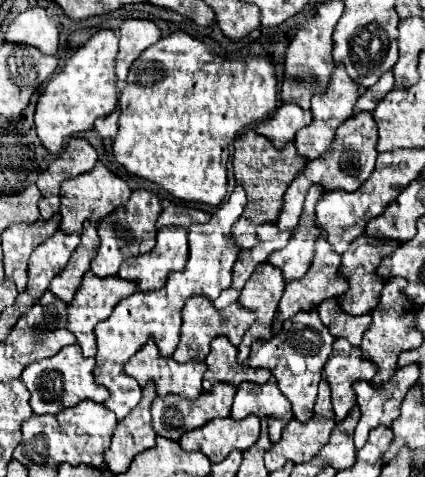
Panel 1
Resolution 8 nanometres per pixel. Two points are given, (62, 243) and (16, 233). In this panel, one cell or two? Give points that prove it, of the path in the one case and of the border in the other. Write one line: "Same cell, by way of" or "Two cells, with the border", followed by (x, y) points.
Two cells, with the border (26, 288), (28, 284), (28, 263), (31, 254), (36, 247), (39, 247), (39, 244), (48, 240), (59, 228)

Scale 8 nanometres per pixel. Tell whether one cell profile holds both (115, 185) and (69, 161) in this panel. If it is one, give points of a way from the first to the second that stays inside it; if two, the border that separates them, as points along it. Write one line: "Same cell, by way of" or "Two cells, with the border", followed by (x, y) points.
Two cells, with the border (58, 215), (60, 210), (60, 185), (65, 180), (75, 179), (77, 176), (92, 170), (98, 161)

